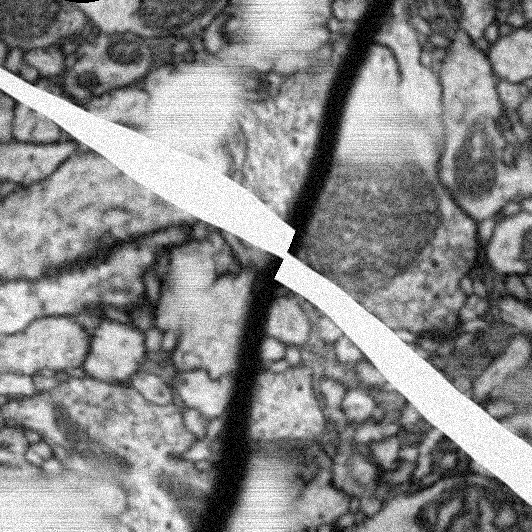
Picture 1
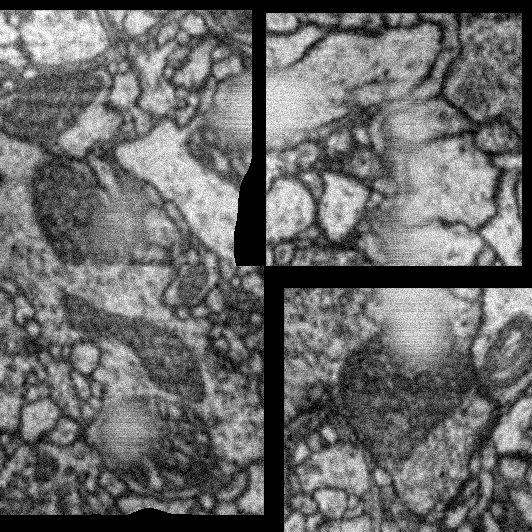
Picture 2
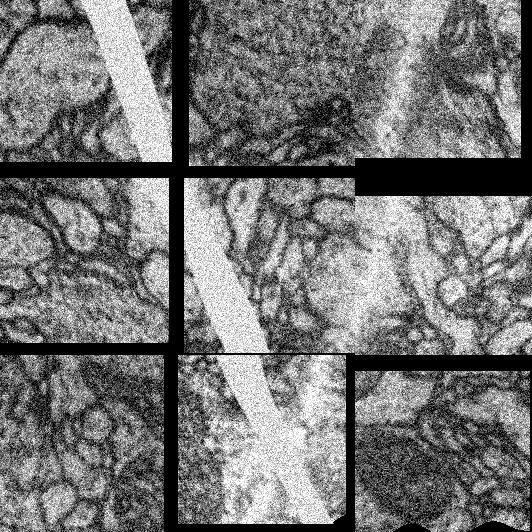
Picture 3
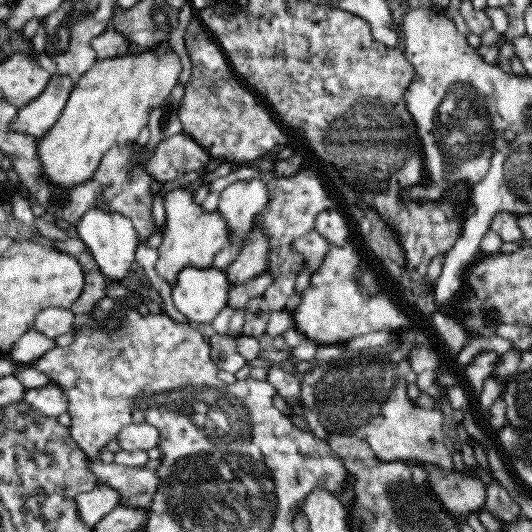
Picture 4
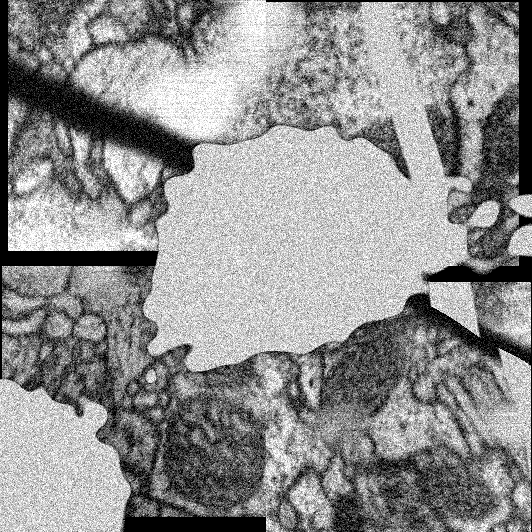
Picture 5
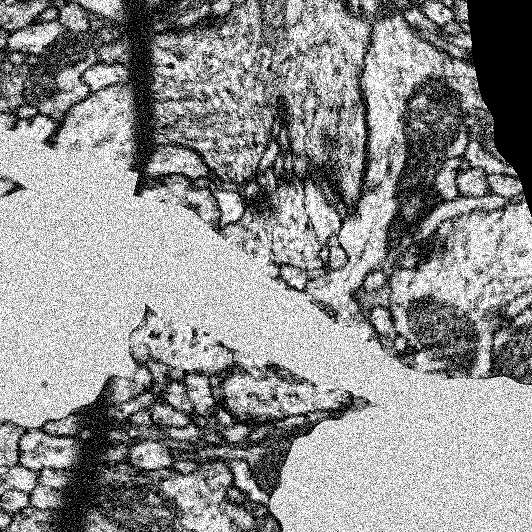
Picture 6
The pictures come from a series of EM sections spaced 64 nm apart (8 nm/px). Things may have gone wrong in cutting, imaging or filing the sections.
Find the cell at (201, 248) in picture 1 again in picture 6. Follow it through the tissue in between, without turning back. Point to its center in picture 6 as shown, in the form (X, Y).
(179, 161)

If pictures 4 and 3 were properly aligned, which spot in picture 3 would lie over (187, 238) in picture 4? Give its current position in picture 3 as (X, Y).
(158, 230)

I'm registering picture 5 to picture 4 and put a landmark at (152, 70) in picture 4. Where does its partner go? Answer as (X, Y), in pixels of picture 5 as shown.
(149, 75)

